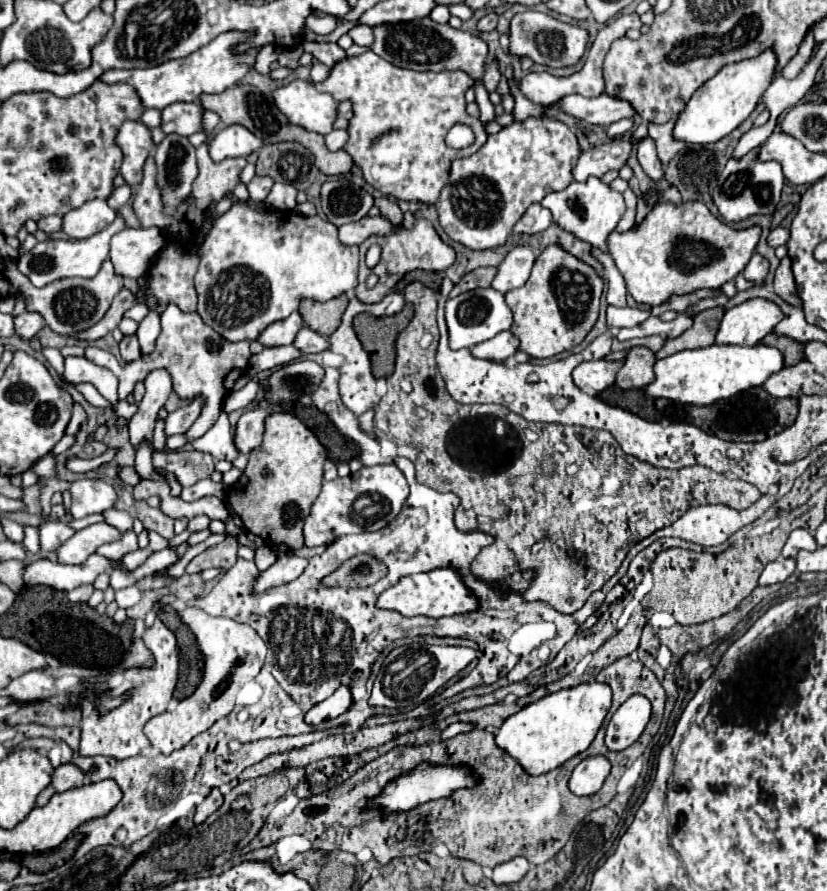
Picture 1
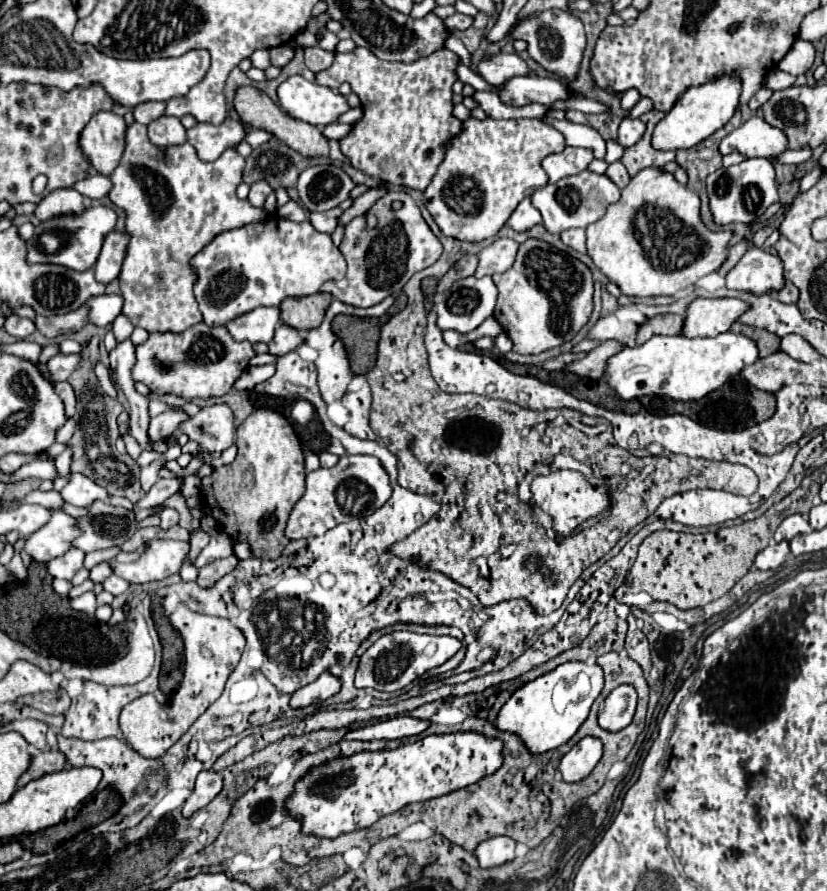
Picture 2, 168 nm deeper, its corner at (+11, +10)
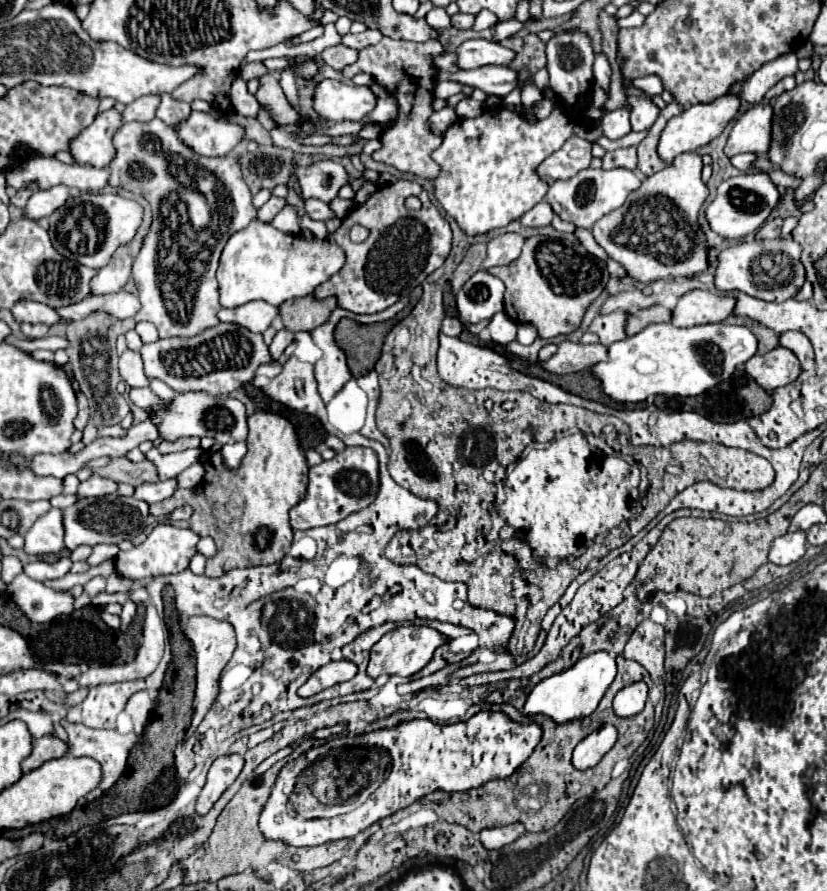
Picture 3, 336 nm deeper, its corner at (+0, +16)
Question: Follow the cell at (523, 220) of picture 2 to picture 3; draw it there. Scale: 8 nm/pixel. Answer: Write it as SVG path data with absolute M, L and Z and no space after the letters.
M538 202L532 210L528 210L522 218L520 218L520 222L524 224L524 226L530 226L530 228L538 228L538 226L548 226L550 222L552 222L552 218L554 218L554 212L552 212L552 208L548 206L548 202Z

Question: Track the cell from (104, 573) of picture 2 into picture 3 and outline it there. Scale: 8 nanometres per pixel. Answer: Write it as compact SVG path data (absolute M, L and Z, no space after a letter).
M96 576L96 578L92 578L90 582L84 584L84 592L88 592L90 596L96 596L96 594L104 592L104 586L106 586L106 578L104 576Z

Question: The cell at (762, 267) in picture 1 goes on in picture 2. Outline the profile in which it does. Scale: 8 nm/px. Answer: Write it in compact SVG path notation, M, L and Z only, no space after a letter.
M751 246L733 270L725 276L727 288L751 292L755 296L781 290L785 284L783 262L777 254Z

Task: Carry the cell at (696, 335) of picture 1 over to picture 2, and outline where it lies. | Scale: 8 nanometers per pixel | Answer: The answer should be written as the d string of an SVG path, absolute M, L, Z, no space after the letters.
M677 314L653 316L653 318L645 320L643 324L639 324L637 344L647 342L647 338L651 338L651 334L679 334L681 326L683 326L683 316L677 316Z

